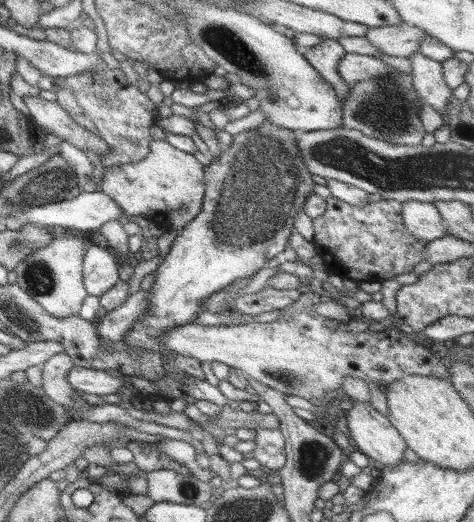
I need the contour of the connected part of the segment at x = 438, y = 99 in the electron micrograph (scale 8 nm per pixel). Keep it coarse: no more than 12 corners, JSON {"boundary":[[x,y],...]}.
{"boundary":[[419,51],[411,61],[412,84],[422,103],[446,124],[452,89],[442,63]]}

